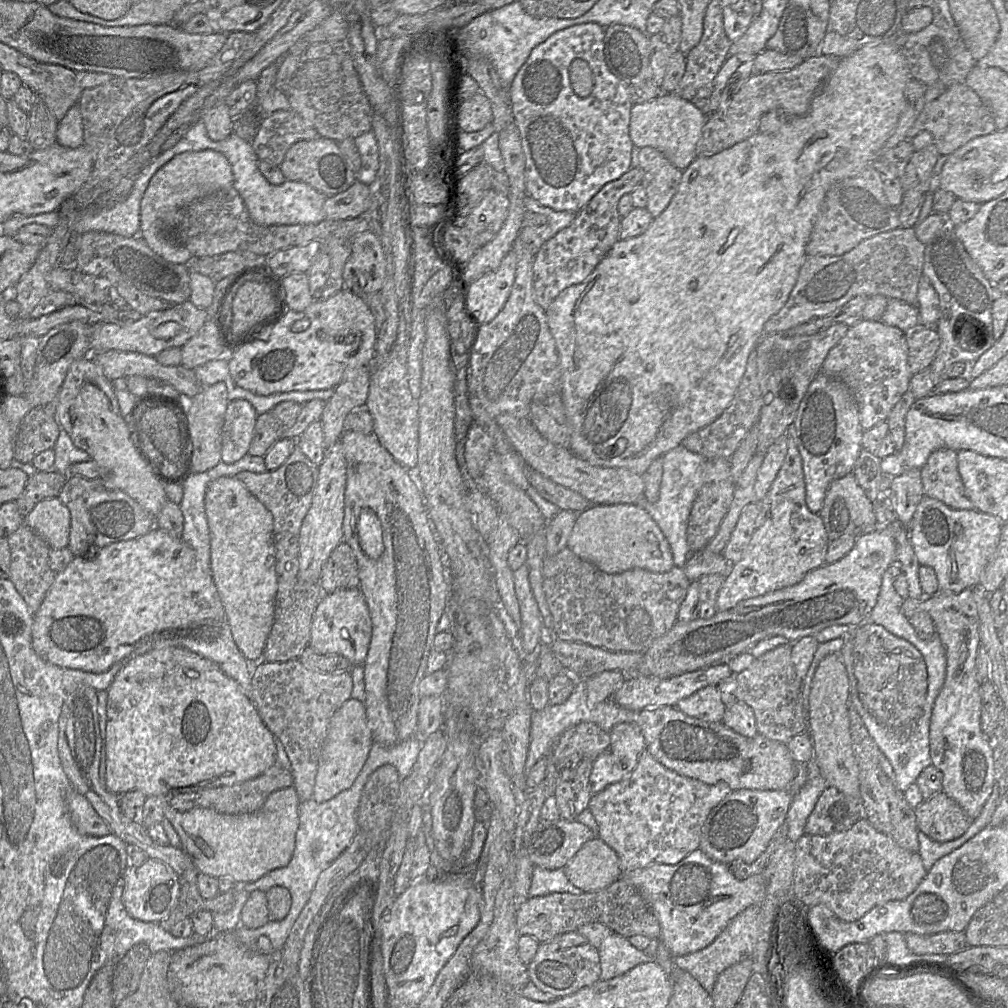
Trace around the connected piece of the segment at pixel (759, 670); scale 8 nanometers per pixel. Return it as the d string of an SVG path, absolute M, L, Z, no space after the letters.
M791 643L778 646L754 660L752 664L735 676L737 682L736 698L753 709L758 734L787 744L793 737L808 733L808 711L803 708L802 682L796 677L791 660Z

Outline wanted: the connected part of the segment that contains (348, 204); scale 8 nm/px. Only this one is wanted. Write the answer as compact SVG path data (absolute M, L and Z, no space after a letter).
M356 180L345 191L329 196L323 210L327 219L352 219L366 215L370 206L369 186Z

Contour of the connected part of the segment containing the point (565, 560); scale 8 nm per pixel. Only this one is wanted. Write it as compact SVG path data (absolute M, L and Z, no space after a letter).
M567 547L555 555L545 556L542 563L542 586L552 616L555 637L616 652L644 654L655 639L666 634L677 621L678 611L690 584L684 569L678 567L666 573L634 568L619 574L607 574L591 562L576 556Z

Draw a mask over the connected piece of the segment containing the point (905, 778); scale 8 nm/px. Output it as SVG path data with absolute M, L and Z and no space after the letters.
M851 630L849 634L843 637L843 647L839 653L846 668L847 675L850 678L850 685L848 687L849 693L847 708L848 705L852 705L855 708L870 737L891 764L893 772L895 774L896 785L898 789L904 793L911 784L916 783L916 780L921 774L921 772L932 764L929 753L930 716L922 714L916 727L909 735L909 737L900 737L900 735L897 734L895 731L878 724L876 720L866 711L861 701L859 700L859 695L857 691L857 681L854 676L853 670L852 650L853 638Z

